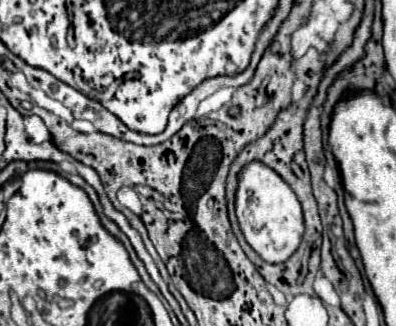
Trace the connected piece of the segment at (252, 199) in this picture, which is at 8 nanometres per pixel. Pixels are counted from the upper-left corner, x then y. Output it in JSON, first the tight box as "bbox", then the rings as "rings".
{"bbox":[235,162,303,264],"rings":[[[249,162],[239,174],[237,198],[235,198],[237,220],[249,246],[269,264],[285,262],[297,248],[303,236],[303,214],[301,204],[289,184],[263,162]]]}

